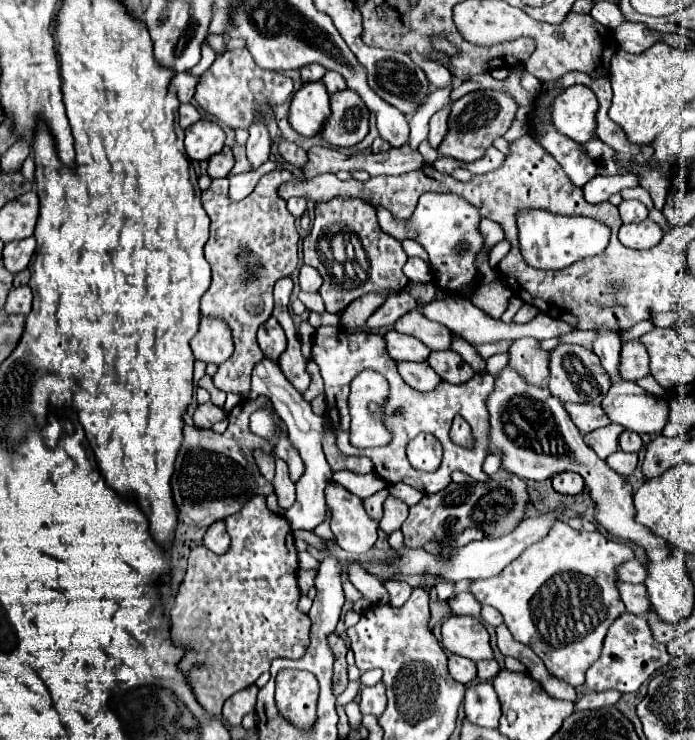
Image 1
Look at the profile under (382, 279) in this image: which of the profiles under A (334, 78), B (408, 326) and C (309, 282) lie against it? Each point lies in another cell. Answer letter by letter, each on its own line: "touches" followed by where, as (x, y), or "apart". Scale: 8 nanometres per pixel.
A: apart
B: apart
C: touches (317, 272)

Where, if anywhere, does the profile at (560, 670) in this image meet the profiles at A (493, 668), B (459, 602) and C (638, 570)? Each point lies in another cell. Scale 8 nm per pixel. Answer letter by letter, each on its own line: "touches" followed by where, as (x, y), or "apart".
A: apart
B: touches (475, 598)
C: touches (619, 565)

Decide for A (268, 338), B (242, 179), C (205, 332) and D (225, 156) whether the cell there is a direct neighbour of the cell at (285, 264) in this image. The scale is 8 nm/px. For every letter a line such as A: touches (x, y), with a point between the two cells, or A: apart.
A: touches (256, 336)
B: touches (252, 190)
C: touches (230, 331)
D: touches (220, 177)

